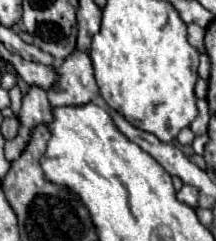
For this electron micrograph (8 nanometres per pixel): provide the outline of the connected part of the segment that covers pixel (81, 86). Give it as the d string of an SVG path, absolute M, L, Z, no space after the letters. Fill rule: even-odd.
M74 50L56 68L58 80L48 90L50 106L78 106L100 100L98 84L94 80L94 66L84 50Z

